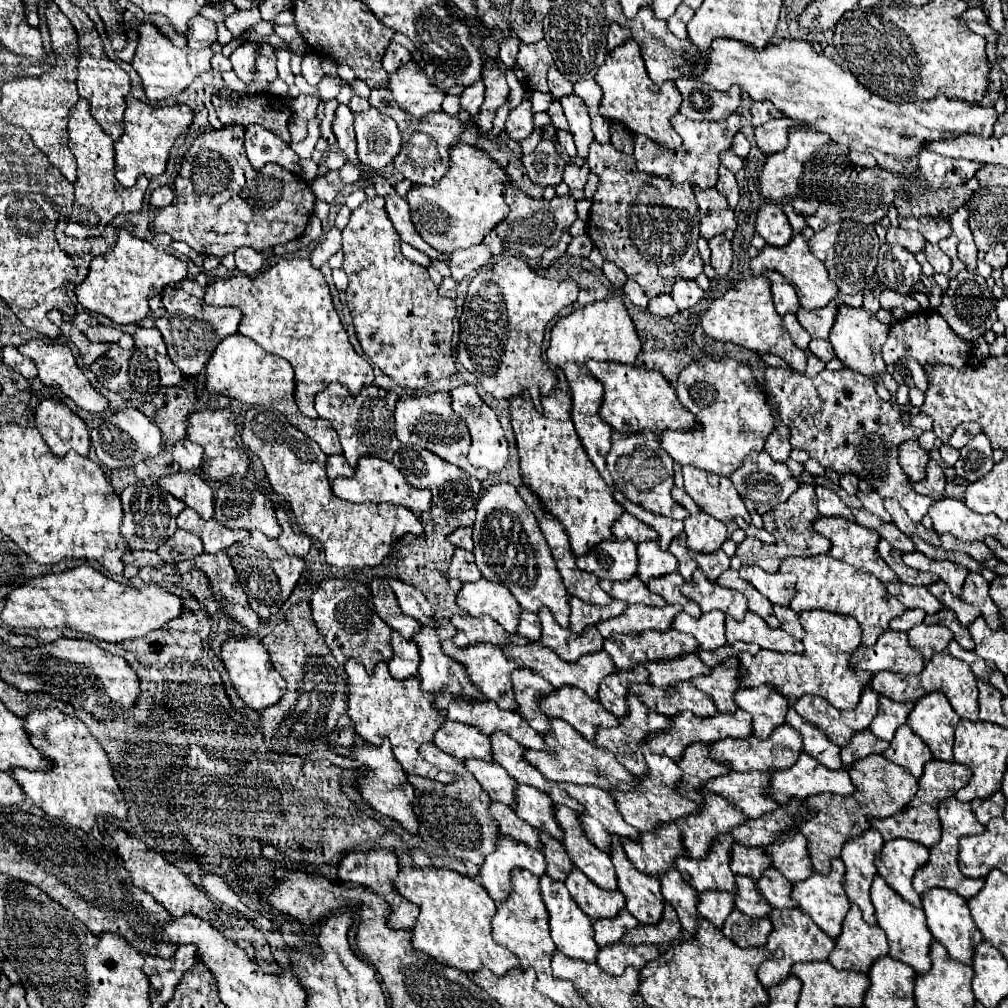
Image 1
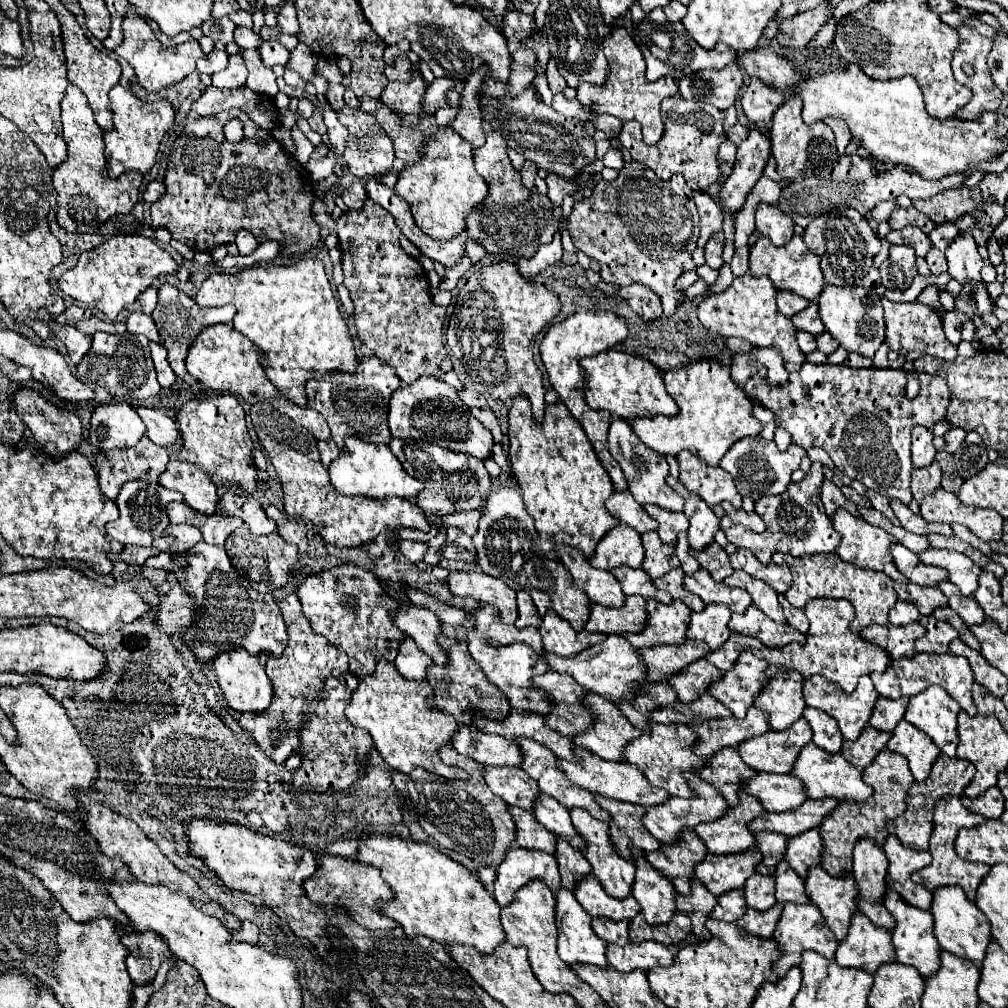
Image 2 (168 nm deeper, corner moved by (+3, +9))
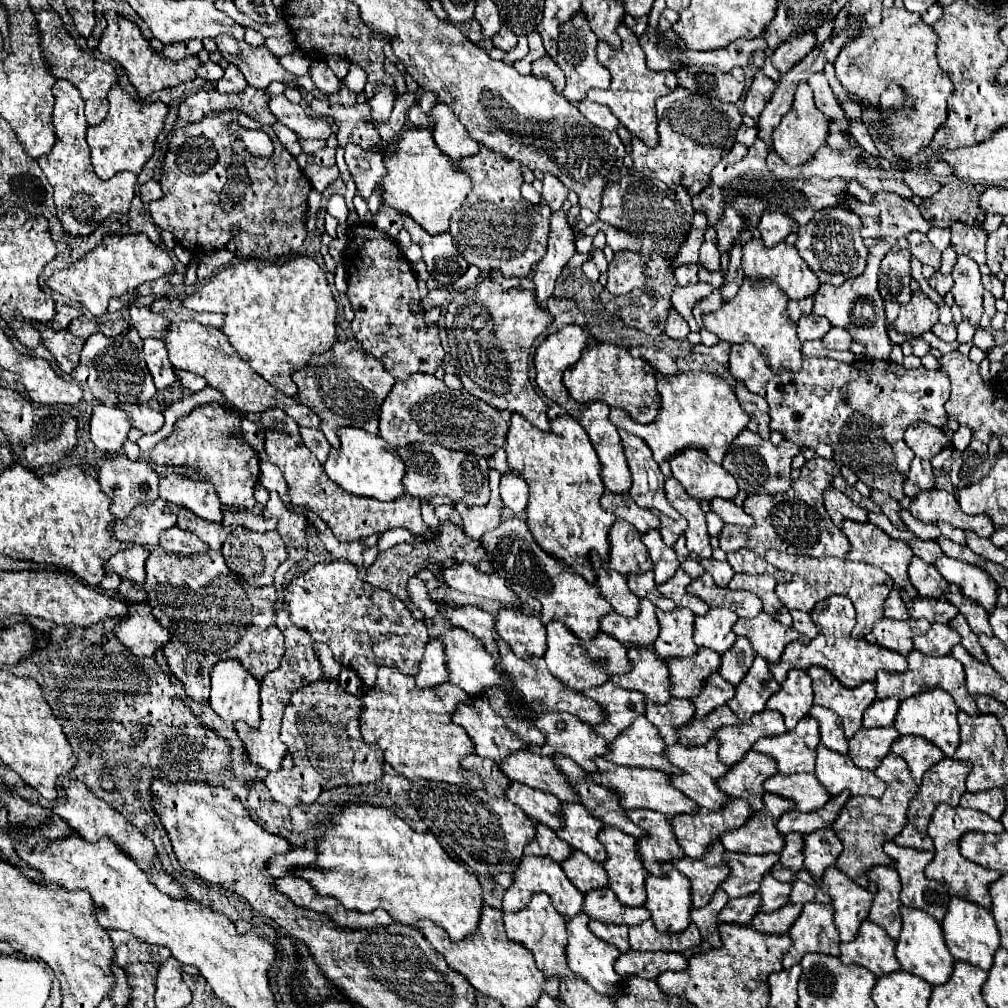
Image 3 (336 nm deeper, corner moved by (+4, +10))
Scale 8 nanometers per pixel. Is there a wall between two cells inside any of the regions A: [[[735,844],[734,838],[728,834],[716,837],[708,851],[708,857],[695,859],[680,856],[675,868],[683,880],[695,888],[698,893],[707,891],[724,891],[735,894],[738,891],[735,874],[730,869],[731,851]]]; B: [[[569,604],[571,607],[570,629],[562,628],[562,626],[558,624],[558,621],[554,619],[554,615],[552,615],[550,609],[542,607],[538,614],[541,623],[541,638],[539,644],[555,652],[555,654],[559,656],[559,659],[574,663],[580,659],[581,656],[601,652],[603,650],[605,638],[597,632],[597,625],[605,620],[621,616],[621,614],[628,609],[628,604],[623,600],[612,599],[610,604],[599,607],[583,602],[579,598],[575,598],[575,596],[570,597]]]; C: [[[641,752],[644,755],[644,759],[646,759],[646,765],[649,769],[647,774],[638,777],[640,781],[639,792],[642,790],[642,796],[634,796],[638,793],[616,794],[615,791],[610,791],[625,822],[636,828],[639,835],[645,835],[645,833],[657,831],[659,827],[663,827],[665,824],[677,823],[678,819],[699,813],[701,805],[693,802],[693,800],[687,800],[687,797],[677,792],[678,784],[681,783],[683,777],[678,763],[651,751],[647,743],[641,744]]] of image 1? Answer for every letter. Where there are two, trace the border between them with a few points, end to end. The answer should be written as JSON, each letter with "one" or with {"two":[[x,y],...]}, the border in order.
{"A":"one","B":{"two":[[596,627],[590,626],[580,634],[570,629]]},"C":"one"}

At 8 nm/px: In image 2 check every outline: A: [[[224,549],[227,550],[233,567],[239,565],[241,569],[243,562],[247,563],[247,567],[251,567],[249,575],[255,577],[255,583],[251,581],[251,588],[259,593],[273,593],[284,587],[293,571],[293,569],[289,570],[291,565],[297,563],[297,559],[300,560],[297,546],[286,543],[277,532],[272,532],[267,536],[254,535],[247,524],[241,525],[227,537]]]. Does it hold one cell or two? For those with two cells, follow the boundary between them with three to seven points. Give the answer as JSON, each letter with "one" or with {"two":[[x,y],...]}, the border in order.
{"A":"one"}

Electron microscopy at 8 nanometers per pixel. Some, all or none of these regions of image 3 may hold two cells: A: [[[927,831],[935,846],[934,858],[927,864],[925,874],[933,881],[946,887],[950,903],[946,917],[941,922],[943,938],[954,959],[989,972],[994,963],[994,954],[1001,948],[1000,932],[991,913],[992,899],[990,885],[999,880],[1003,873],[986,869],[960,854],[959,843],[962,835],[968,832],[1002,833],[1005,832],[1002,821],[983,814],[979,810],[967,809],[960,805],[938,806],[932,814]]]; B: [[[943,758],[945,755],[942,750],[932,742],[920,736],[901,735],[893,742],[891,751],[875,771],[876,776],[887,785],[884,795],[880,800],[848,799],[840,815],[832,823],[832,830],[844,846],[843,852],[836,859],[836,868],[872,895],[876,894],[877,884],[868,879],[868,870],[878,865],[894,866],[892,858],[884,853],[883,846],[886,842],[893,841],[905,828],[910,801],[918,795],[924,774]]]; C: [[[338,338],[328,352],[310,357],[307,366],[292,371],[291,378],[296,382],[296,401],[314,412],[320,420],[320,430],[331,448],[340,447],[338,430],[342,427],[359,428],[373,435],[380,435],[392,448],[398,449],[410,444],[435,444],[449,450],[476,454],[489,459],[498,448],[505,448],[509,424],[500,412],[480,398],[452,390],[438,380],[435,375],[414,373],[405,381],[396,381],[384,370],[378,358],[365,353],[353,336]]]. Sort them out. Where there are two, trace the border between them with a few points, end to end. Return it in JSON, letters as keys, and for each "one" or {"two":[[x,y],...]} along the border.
{"A":{"two":[[951,897],[957,896],[967,899],[990,911]]},"B":{"two":[[891,751],[905,762],[911,778],[918,785]]},"C":{"two":[[397,381],[381,402],[377,424],[379,434]]}}

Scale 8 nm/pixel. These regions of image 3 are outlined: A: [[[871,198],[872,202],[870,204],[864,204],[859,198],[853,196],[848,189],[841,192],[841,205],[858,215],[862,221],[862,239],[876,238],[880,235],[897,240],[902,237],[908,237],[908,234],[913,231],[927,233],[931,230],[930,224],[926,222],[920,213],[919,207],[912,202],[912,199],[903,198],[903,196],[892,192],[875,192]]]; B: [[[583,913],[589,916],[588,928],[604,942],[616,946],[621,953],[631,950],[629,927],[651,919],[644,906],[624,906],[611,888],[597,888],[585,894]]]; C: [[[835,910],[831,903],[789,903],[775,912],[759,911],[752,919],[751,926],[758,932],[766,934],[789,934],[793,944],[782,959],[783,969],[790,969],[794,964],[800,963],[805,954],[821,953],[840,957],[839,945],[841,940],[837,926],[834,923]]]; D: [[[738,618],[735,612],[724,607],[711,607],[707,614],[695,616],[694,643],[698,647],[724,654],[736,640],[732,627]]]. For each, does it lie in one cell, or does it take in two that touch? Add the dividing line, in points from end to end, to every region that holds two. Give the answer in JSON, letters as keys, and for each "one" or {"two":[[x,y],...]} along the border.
{"A":"one","B":{"two":[[590,919],[599,919],[609,923],[629,926]]},"C":{"two":[[803,904],[799,915],[789,927],[788,933]]},"D":"one"}

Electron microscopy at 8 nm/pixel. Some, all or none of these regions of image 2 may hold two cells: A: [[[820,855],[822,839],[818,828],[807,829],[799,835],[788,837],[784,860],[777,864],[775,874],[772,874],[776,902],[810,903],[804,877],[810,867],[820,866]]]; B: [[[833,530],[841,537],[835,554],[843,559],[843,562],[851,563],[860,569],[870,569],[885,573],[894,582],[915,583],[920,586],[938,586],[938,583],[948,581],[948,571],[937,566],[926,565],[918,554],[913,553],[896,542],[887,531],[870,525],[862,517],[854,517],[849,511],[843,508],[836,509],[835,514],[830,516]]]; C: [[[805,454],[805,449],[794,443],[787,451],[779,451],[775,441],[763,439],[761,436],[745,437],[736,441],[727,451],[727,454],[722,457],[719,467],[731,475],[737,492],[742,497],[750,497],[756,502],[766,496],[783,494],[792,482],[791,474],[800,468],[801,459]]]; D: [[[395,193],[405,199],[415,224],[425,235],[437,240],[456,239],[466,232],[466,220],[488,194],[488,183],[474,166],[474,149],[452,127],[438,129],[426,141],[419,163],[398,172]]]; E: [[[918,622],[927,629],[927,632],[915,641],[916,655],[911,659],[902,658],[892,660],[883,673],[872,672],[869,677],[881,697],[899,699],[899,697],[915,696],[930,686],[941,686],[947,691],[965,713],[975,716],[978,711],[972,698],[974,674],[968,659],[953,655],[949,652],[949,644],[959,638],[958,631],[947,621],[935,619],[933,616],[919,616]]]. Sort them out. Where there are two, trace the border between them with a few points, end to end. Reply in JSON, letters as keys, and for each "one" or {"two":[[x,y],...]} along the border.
{"A":{"two":[[784,860],[793,869],[803,878]]},"B":{"two":[[896,542],[889,547],[889,552],[896,568],[908,581]]},"C":"one","D":"one","E":{"two":[[916,652],[932,652],[948,652]]}}

